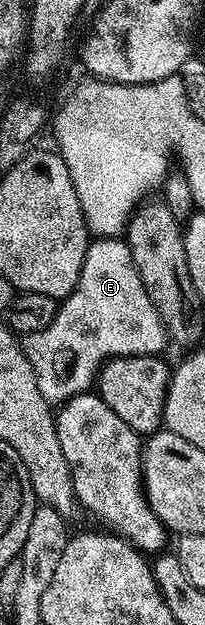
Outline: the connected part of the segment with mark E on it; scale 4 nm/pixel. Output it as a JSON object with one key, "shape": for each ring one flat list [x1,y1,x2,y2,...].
{"shape":[[122,238,91,239,84,254,80,278,72,294,59,303,52,326,21,341,28,362,32,362,36,386,40,386,40,394,44,394,44,398,52,406,61,406,80,393,91,391,107,360,114,360,117,356,157,356,163,351,161,348,165,344,168,344,166,328,162,325,152,298,148,298,148,290,144,290,144,282,140,282,140,274,132,262,130,247]]}

